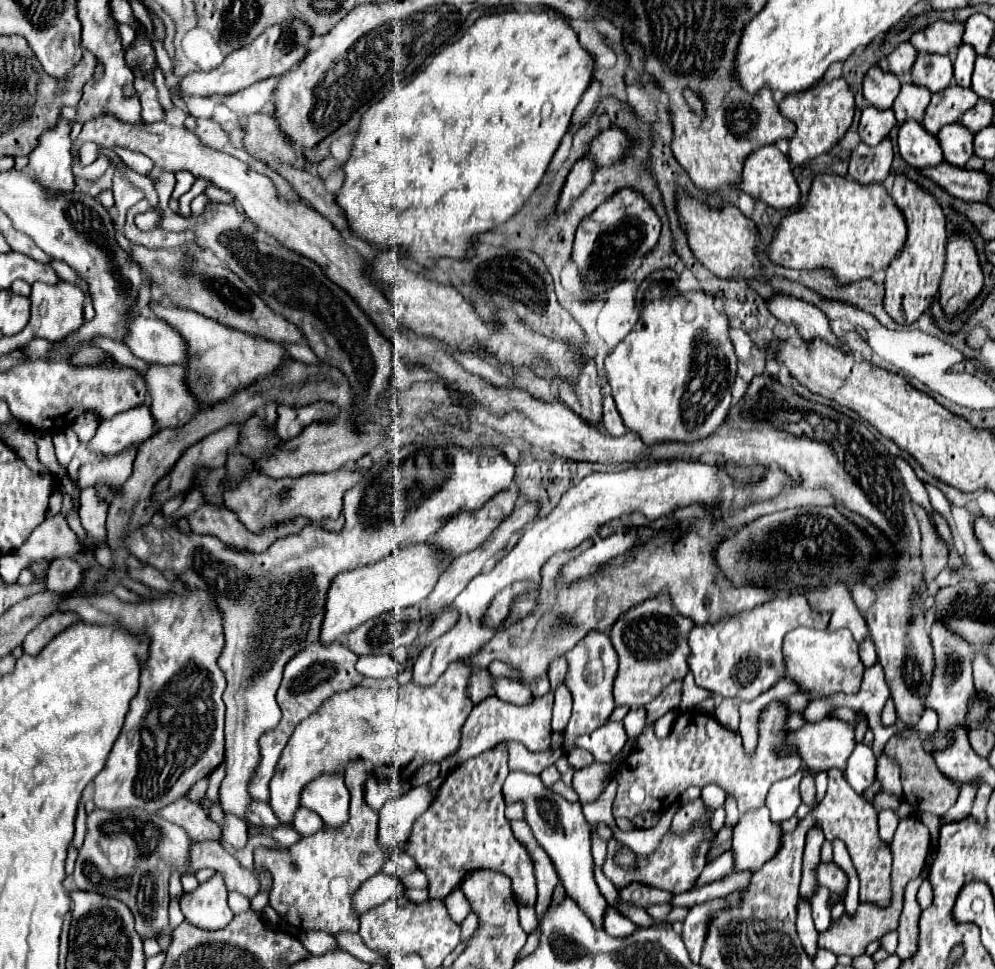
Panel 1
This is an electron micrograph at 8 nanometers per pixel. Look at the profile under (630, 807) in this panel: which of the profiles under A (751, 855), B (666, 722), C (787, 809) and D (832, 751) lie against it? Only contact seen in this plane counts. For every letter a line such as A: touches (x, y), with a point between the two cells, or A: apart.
A: touches (752, 811)
B: touches (668, 733)
C: touches (779, 780)
D: touches (793, 749)

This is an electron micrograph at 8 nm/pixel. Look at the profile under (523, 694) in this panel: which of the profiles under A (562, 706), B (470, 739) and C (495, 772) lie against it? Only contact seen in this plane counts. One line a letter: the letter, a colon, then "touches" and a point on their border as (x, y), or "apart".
A: apart
B: touches (511, 702)
C: apart

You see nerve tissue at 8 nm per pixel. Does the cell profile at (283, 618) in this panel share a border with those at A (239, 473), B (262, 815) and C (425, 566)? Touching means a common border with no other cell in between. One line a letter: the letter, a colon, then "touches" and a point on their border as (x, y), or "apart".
A: touches (348, 490)
B: touches (258, 824)
C: touches (357, 568)

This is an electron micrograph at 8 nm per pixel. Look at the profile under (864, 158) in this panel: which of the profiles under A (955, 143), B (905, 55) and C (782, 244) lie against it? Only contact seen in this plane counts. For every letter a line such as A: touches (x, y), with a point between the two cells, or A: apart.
A: apart
B: apart
C: touches (861, 182)

